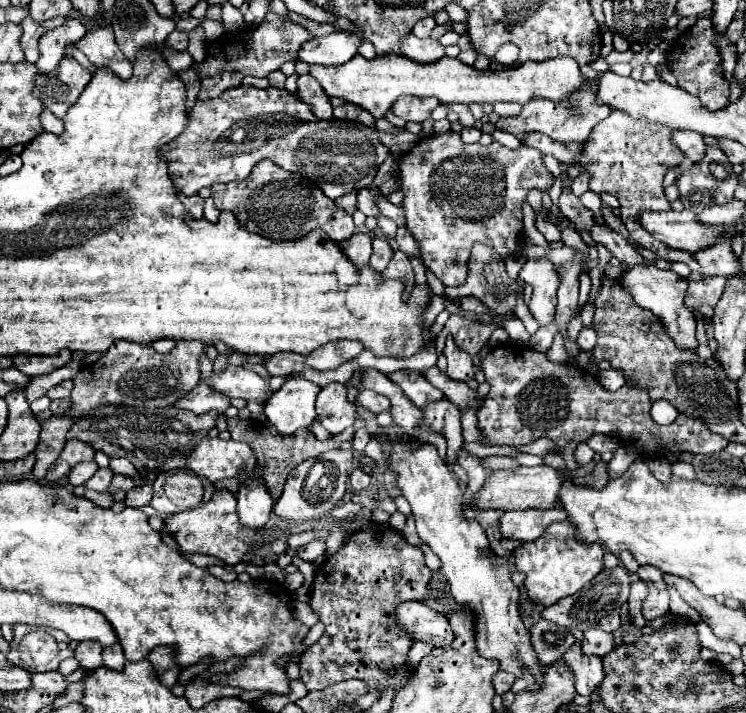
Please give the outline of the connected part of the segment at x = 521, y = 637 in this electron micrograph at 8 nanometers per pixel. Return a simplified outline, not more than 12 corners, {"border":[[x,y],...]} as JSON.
{"border":[[387,443],[417,533],[443,563],[477,651],[535,677],[509,567],[463,515],[467,485],[433,445]]}

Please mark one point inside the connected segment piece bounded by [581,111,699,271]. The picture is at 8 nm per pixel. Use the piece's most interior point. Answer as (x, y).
(628, 158)

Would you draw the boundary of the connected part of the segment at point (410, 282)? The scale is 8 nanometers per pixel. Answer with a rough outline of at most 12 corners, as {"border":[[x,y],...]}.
{"border":[[405,253],[395,257],[381,273],[383,279],[401,279],[405,283],[403,299],[415,287],[413,269]]}

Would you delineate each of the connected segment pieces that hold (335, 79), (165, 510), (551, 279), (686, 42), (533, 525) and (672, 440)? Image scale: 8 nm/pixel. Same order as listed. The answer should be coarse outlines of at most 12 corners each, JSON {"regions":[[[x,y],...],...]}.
{"regions":[[[409,57],[311,67],[329,97],[383,119],[401,95],[525,105],[569,99],[571,57],[477,71]],[[181,467],[157,475],[149,505],[163,515],[199,507],[201,479]],[[547,259],[525,263],[519,279],[533,287],[527,303],[539,325],[553,323],[559,287]],[[699,17],[667,55],[677,85],[715,111],[729,103],[711,19]],[[505,511],[501,535],[533,541],[563,511]],[[505,343],[483,357],[481,445],[595,433],[641,453],[729,443],[679,413],[649,415],[645,389]]]}

